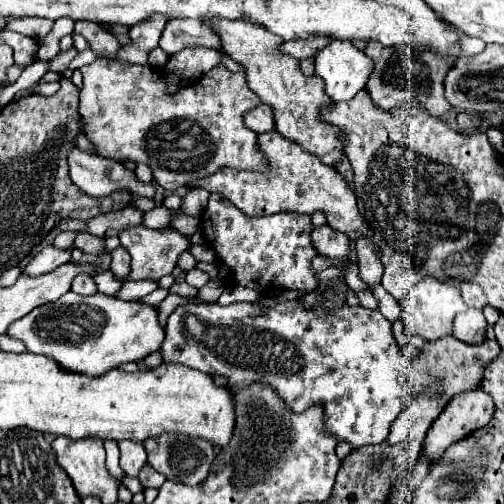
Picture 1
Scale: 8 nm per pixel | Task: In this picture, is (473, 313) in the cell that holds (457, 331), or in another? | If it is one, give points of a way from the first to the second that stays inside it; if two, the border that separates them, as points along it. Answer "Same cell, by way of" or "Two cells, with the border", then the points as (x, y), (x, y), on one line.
Same cell, by way of (465, 322)

